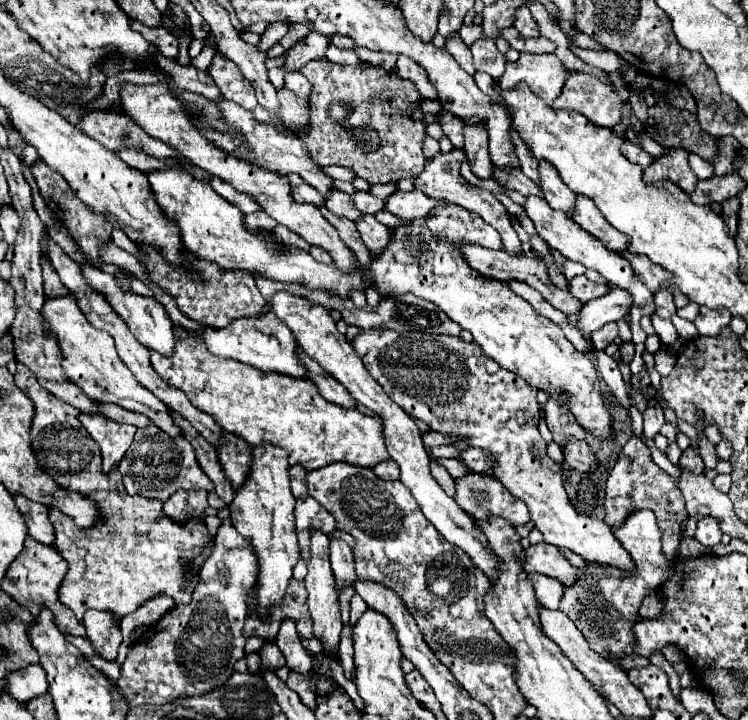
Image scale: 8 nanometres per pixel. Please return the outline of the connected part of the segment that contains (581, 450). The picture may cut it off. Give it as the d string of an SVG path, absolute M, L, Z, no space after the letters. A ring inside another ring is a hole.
M571 439L571 443L567 443L567 447L563 447L563 457L565 457L567 465L571 465L573 469L583 471L583 473L589 473L597 465L589 445L583 439Z

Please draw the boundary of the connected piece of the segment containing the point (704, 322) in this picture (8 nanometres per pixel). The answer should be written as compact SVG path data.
M701 307L701 313L695 319L697 331L701 335L719 335L725 327L729 327L731 313L727 309L705 309Z

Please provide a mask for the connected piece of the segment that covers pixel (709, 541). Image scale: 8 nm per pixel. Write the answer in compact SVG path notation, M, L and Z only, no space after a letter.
M707 517L707 519L701 519L699 525L697 525L697 533L695 533L695 539L701 541L705 547L713 547L717 543L721 543L721 531L719 531L719 525L715 523L715 519Z

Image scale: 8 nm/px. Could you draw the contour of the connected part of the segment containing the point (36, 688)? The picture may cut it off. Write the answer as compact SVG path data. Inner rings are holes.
M27 665L19 671L13 671L5 681L7 681L7 693L15 697L19 703L43 695L49 687L45 679L45 671L39 665Z

